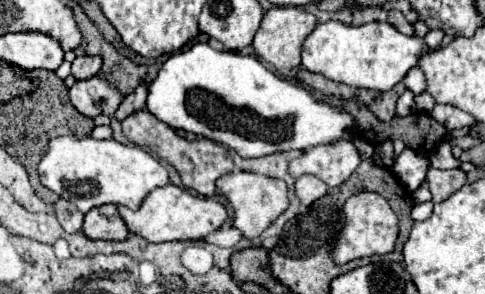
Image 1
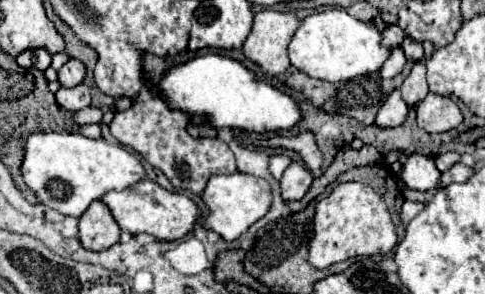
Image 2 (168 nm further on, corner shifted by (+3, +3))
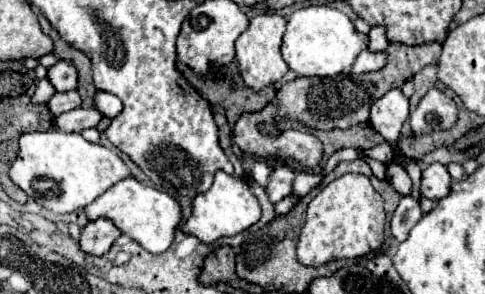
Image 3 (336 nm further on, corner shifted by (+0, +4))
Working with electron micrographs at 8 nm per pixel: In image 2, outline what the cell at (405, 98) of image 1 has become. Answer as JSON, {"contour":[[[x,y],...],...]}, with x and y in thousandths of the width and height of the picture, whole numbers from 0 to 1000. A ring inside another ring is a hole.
{"contour":[[[814,303],[798,330],[798,344],[790,350],[790,364],[781,371],[777,405],[773,405],[773,425],[781,425],[781,432],[819,432],[819,425],[827,425],[835,412],[839,378],[843,378],[843,364],[827,337],[827,310]]]}

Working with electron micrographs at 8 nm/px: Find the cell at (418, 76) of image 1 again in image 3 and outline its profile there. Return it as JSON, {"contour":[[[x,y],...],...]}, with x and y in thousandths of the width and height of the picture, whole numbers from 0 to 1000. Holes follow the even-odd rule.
{"contour":[[[751,170],[742,177],[742,190],[730,204],[722,245],[734,245],[734,252],[746,252],[746,245],[771,245],[771,238],[784,238],[788,224],[796,218],[796,184],[792,177],[763,177],[763,170]]]}

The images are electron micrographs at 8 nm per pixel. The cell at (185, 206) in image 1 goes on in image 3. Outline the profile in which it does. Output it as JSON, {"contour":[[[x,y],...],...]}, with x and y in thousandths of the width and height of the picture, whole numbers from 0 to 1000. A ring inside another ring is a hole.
{"contour":[[[268,599],[268,605],[239,619],[210,667],[202,667],[190,694],[181,694],[173,707],[173,728],[181,735],[181,748],[223,741],[227,755],[235,755],[235,769],[252,796],[268,803],[297,850],[313,864],[334,864],[351,844],[359,816],[359,789],[367,782],[375,714],[371,714],[371,694],[359,673],[351,673],[342,653],[330,653],[315,633],[297,633],[280,605]]]}

